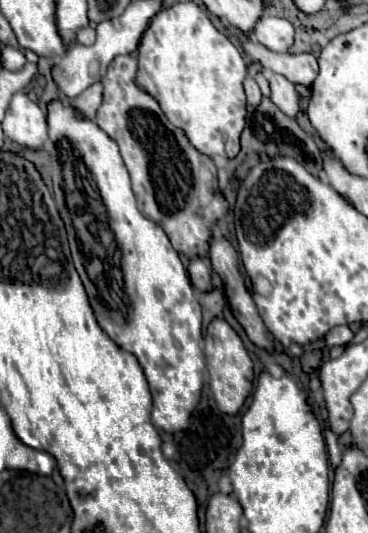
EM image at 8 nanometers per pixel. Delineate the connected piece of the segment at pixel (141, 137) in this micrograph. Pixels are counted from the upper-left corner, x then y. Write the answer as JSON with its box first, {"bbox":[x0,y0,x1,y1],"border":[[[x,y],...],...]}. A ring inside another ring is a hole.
{"bbox":[96,56,228,258],"border":[[[118,56],[112,60],[106,78],[102,78],[104,84],[104,100],[102,106],[96,112],[96,124],[116,138],[120,146],[122,160],[130,172],[132,178],[132,190],[138,200],[138,210],[148,218],[162,226],[166,236],[170,238],[176,252],[196,258],[208,254],[208,238],[212,236],[212,226],[218,218],[224,218],[228,212],[228,202],[220,196],[218,182],[216,182],[216,166],[210,156],[198,152],[190,140],[186,138],[182,128],[176,128],[166,114],[162,112],[160,104],[154,96],[150,96],[144,88],[136,84],[138,74],[138,60],[134,56]]]}

